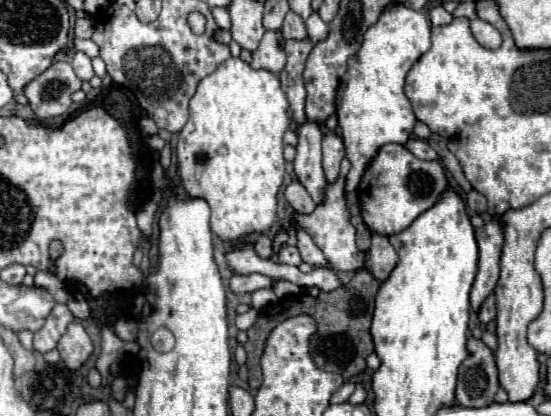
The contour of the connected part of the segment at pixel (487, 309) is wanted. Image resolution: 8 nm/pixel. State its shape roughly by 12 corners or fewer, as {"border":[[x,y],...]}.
{"border":[[495,297],[485,299],[477,315],[485,325],[495,319]]}

